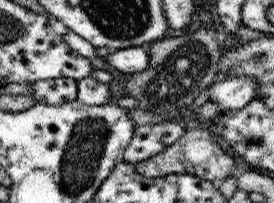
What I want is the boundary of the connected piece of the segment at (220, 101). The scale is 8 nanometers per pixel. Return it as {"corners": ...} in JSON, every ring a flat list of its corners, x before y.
{"corners":[[248,75,228,77,210,87,208,100,216,102,218,108,230,110,244,108,256,96,258,84,258,79]]}

